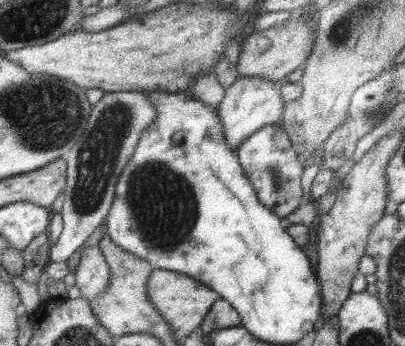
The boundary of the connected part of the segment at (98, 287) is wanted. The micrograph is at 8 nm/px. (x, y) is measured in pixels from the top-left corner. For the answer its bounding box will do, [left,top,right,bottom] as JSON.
[74,245,108,302]

